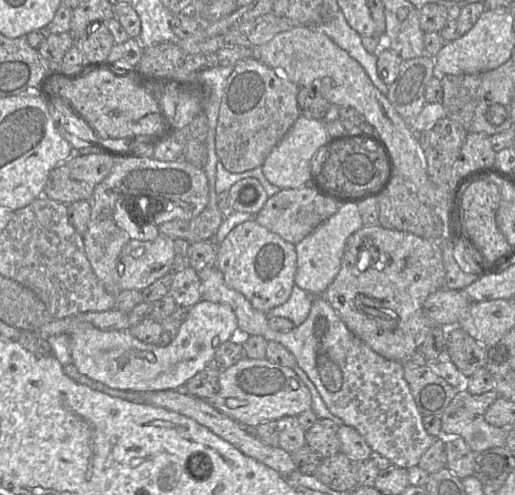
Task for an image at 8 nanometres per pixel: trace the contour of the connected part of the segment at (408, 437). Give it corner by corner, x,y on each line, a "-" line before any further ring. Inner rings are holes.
216,265
206,266
197,272
201,281
201,299
229,305
237,317
239,336
257,335
267,341
282,344
294,355
297,365
315,385
329,411
346,425
356,429
372,451
400,468
408,470
418,465
421,456
438,437
429,435
424,428
423,416
418,411
409,384
404,378
403,364
380,356
357,338
323,296
314,297
310,314
300,326
289,332
278,332
270,328
265,313
255,309
244,295
225,283
224,276

